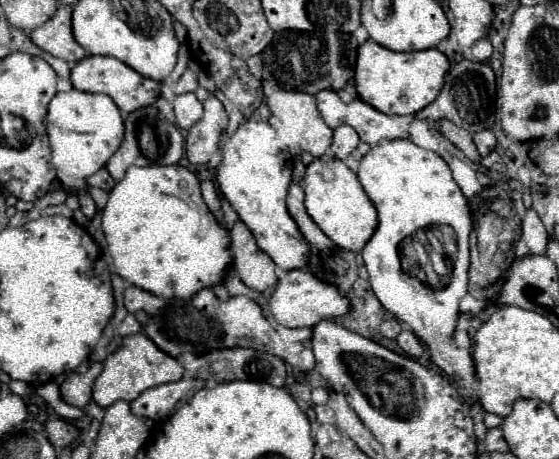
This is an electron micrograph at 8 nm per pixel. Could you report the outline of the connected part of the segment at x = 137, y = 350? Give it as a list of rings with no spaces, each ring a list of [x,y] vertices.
[[[132,333],[128,337],[122,339],[120,347],[110,353],[104,359],[104,367],[102,373],[96,377],[94,385],[92,385],[92,401],[106,409],[112,403],[124,399],[124,401],[134,401],[142,391],[168,383],[168,381],[176,381],[182,375],[184,367],[180,361],[170,359],[166,353],[158,351],[158,347],[154,347],[154,343],[150,343],[150,339],[146,339],[146,335],[142,333]]]

